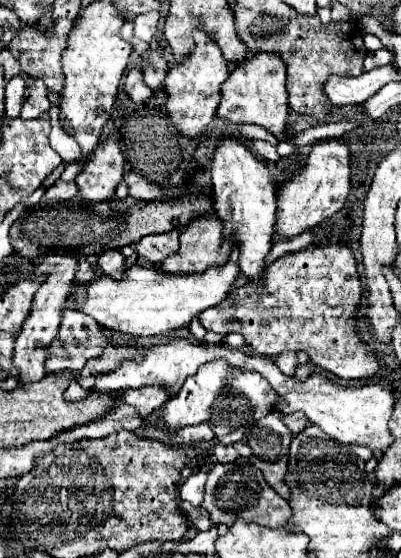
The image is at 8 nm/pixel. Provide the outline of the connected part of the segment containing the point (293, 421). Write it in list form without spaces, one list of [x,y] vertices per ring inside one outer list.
[[[292,413],[292,415],[284,415],[284,423],[294,429],[294,431],[302,431],[308,427],[308,419],[302,413]]]

